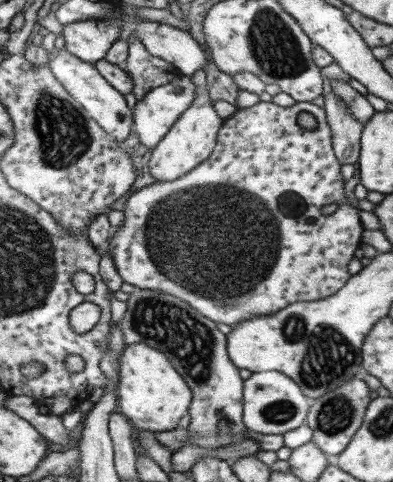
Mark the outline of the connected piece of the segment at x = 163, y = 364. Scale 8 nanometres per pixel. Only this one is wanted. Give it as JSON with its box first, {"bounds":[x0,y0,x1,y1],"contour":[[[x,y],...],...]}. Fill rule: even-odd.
{"bounds":[118,343,193,433],"contour":[[[145,343],[126,345],[120,354],[118,411],[134,426],[154,433],[177,429],[181,418],[191,412],[193,394],[185,378],[174,368],[172,360],[158,348]]]}

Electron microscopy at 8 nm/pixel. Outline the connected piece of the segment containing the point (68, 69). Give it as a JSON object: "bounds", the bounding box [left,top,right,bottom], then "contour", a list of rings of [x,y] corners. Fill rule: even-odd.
{"bounds":[48,48,134,141],"contour":[[[63,48],[51,52],[48,64],[64,87],[86,108],[89,116],[93,117],[110,135],[113,135],[118,141],[122,141],[131,134],[134,111],[127,106],[124,93],[120,89],[116,89],[99,72],[94,63],[85,62],[81,60],[81,57],[75,56]]]}

